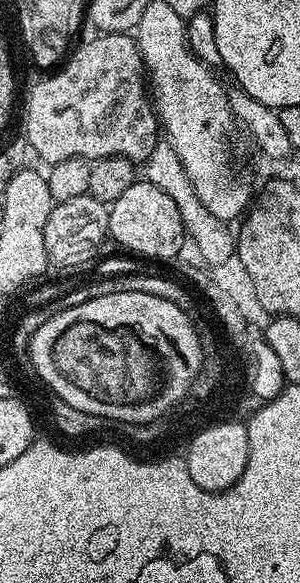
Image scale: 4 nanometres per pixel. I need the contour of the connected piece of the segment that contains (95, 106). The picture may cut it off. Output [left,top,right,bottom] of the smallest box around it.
[23,33,159,164]

